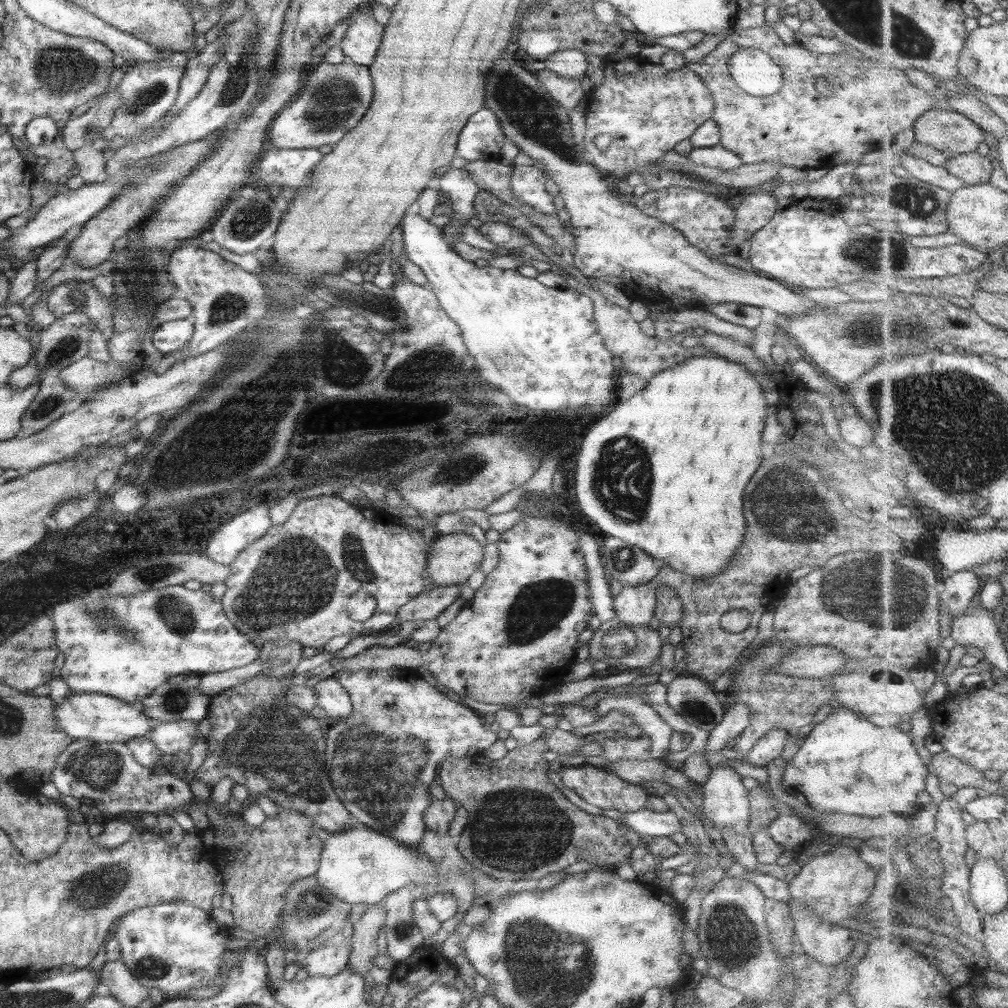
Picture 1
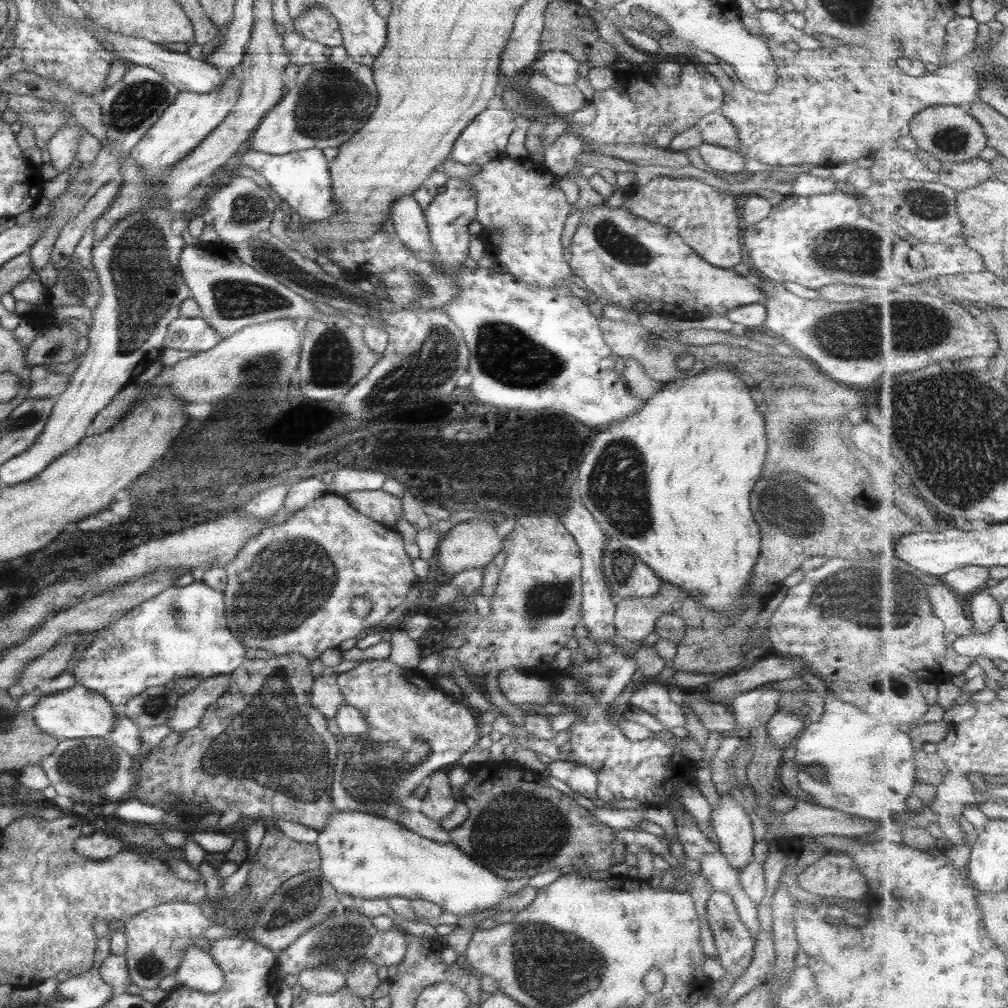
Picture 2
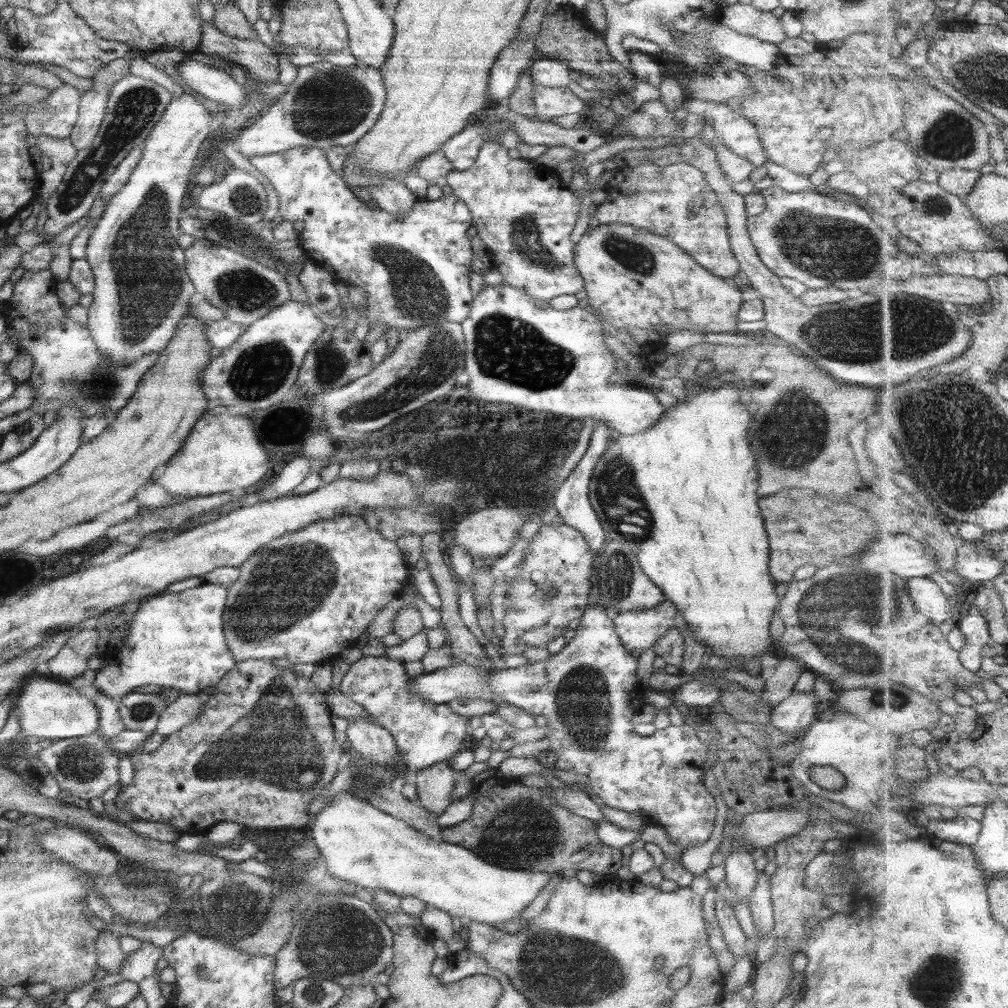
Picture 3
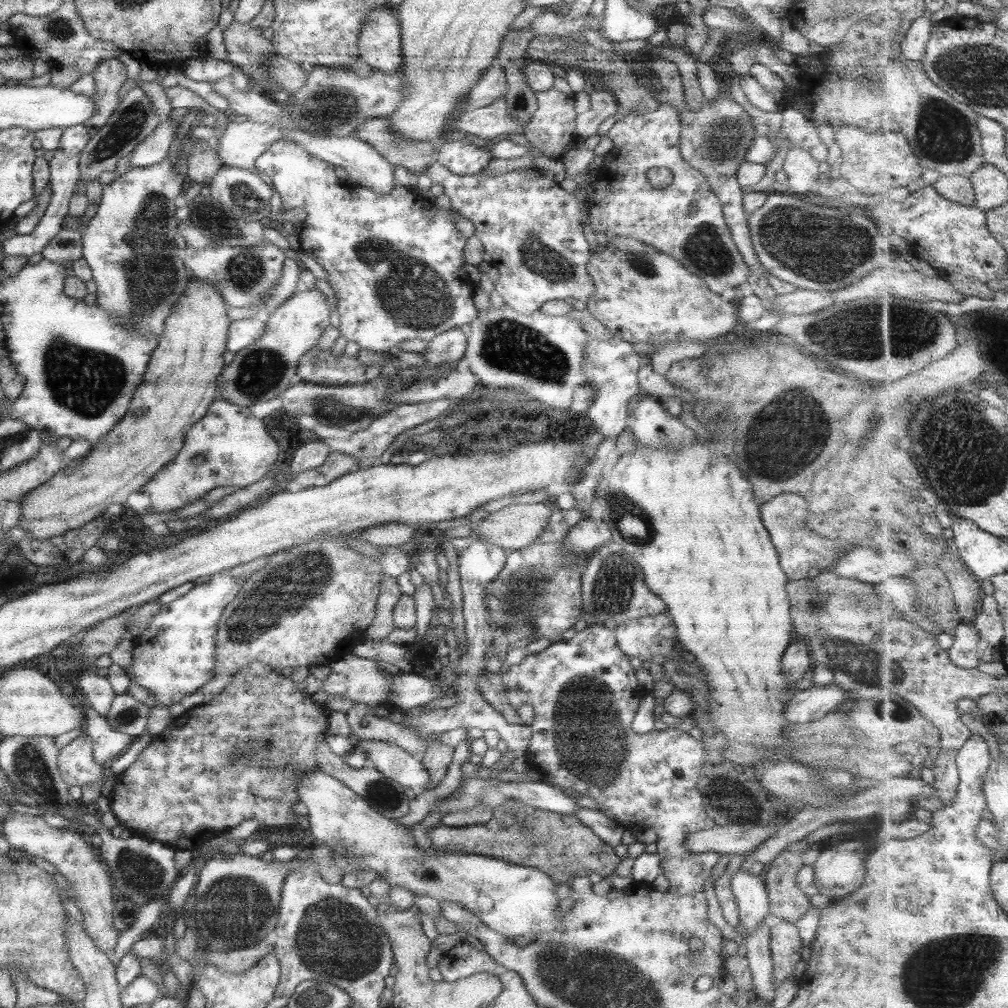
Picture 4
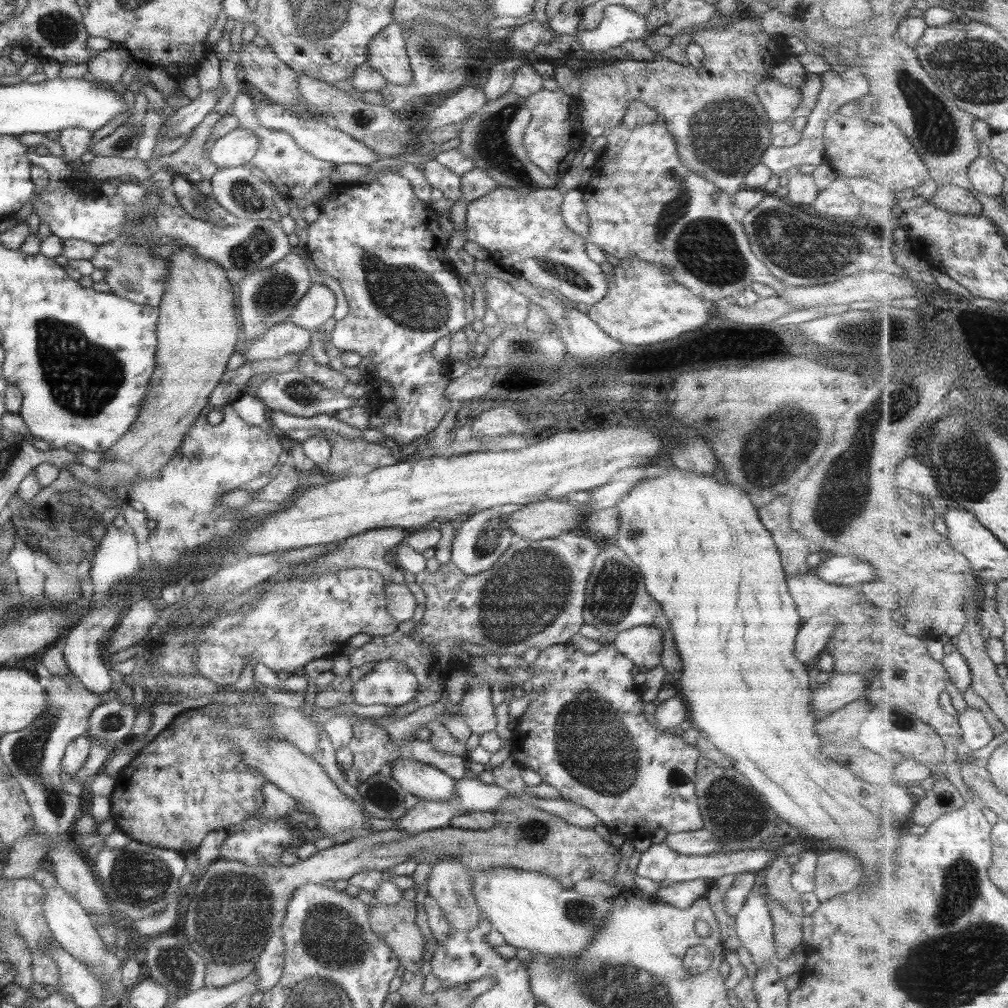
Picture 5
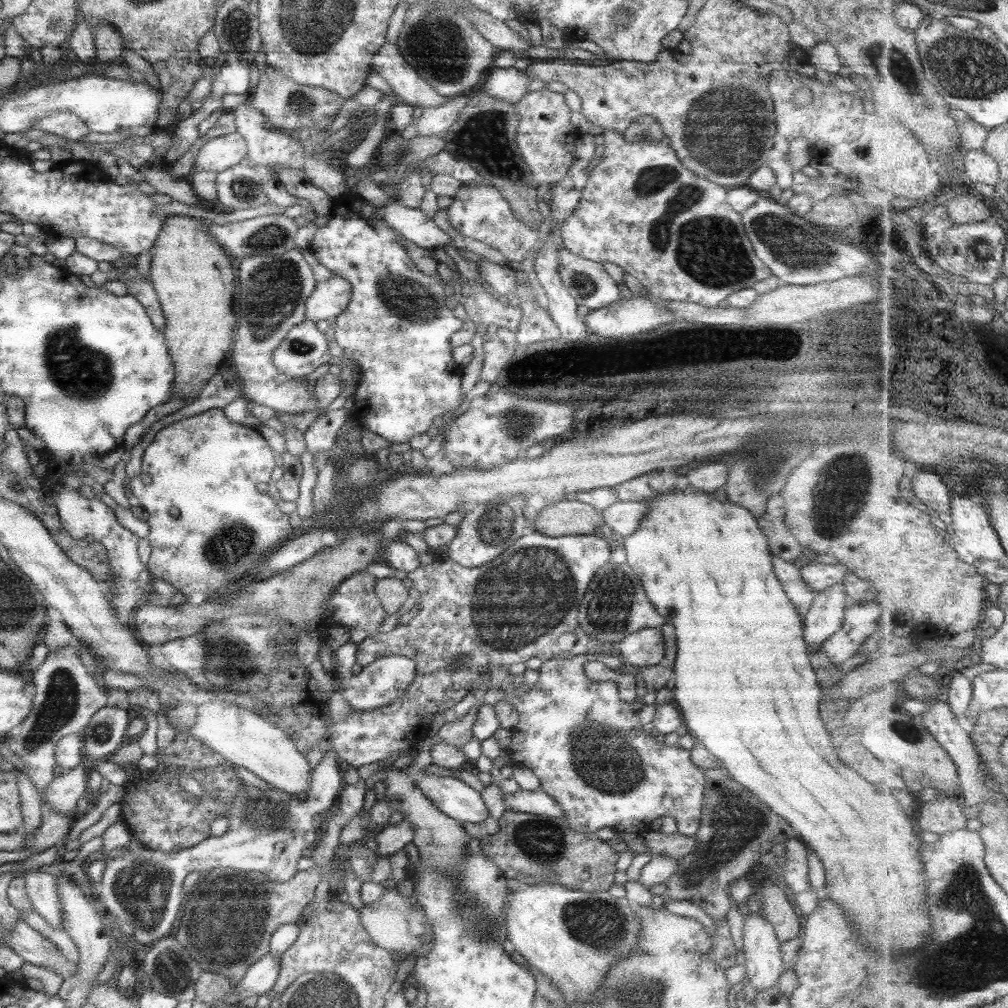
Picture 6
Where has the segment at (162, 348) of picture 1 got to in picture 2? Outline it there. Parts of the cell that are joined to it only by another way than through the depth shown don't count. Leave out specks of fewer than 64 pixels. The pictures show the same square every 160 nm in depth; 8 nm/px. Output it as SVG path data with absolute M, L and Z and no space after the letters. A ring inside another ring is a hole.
M177 317L169 323L163 349L201 353L215 347L222 338L201 317Z

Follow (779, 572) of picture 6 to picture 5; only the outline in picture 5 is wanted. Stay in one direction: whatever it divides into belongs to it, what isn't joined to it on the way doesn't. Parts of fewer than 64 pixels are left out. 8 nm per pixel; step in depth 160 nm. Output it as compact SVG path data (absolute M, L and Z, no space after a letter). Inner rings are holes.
M812 571L786 575L786 587L801 621L818 614L828 614L836 620L834 633L829 637L822 652L833 658L832 670L835 672L834 674L855 673L864 676L866 691L863 697L869 703L883 702L883 706L891 704L891 706L903 707L904 710L915 715L924 723L931 725L942 736L950 756L963 750L965 743L959 719L944 711L943 704L939 705L939 696L946 692L945 688L947 688L947 682L951 680L951 675L945 671L941 662L934 659L927 640L920 638L916 629L911 628L903 616L896 615L891 609L885 612L883 609L869 604L858 591L857 585L843 587L837 584L827 584Z

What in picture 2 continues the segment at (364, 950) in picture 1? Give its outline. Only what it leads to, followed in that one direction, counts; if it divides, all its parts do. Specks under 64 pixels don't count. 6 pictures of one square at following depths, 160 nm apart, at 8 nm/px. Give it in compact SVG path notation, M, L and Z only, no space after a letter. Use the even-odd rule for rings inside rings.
M364 958L354 962L344 976L345 989L361 999L370 997L380 984L375 965Z

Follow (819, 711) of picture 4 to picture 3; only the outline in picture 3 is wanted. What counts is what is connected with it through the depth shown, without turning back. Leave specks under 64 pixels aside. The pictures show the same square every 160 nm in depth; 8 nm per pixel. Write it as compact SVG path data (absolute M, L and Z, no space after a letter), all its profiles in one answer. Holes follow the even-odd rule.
M791 692L773 706L769 723L784 733L803 732L816 719L818 705L823 707L812 692Z

